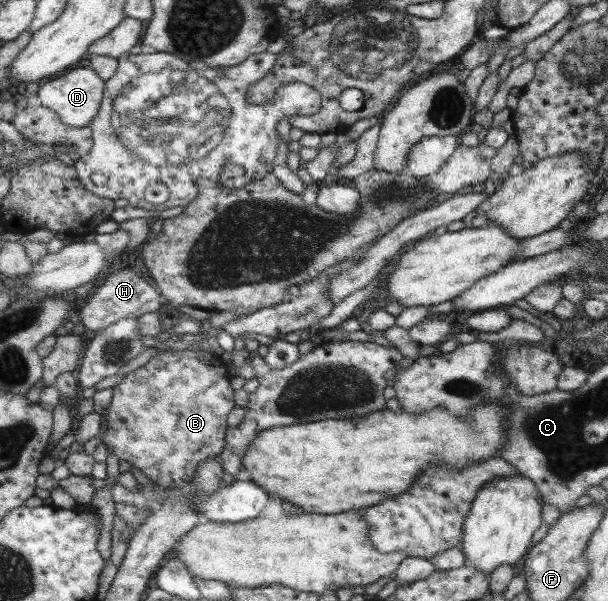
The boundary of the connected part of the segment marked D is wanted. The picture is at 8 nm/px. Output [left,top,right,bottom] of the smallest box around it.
[37,67,105,128]

